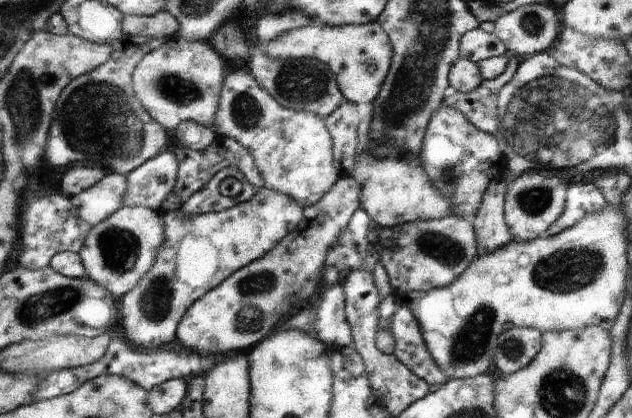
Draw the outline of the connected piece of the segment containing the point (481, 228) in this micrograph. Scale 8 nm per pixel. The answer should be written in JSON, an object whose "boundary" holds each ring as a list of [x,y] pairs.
{"boundary":[[[503,179],[493,180],[485,191],[479,210],[470,219],[475,225],[480,253],[496,251],[513,239],[513,232],[504,215],[508,186],[509,183]]]}

